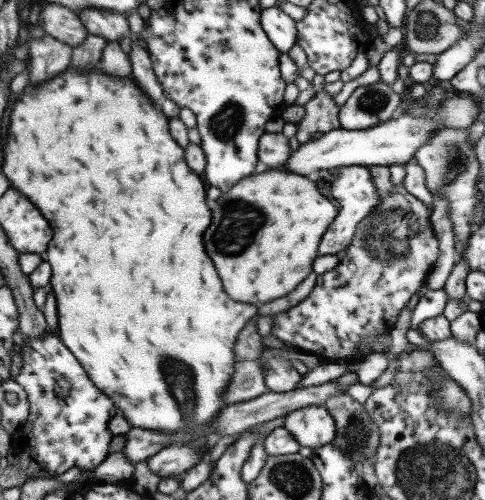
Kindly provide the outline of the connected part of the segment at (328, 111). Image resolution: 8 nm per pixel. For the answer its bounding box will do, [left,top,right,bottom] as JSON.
[297,75,342,144]

